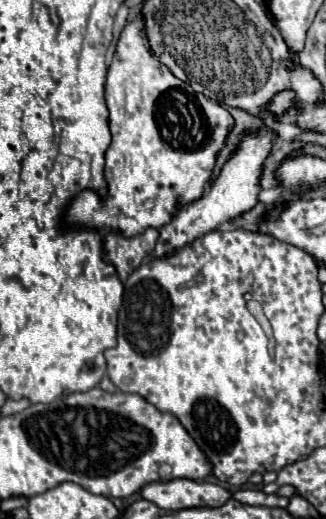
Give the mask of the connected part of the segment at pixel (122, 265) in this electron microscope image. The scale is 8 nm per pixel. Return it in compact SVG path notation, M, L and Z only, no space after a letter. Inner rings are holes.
M148 227L144 233L136 237L124 237L120 233L106 233L104 235L104 251L106 251L106 261L110 261L118 277L124 281L136 267L140 267L154 251L158 239L158 229Z

